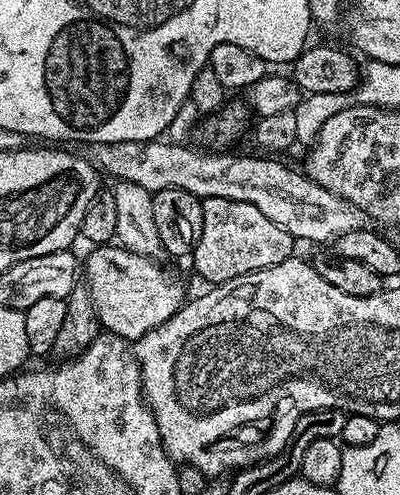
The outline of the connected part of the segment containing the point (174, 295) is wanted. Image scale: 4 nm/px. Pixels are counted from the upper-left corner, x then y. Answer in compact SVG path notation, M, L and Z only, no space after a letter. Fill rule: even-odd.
M117 243L99 245L89 251L91 253L87 255L86 261L84 257L84 284L92 295L92 303L96 303L98 324L105 332L115 333L117 337L131 343L139 341L144 335L148 335L148 331L172 319L172 315L176 315L176 311L187 300L188 293L182 290L181 283L174 277L166 278L166 273L158 266L157 260L136 255Z

